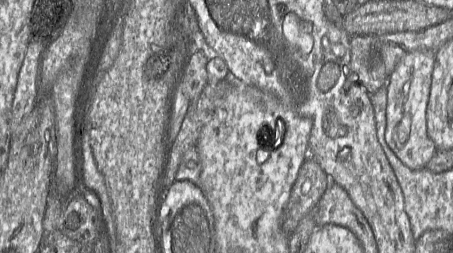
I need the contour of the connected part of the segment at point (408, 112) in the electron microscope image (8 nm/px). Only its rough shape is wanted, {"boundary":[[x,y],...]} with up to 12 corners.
{"boundary":[[434,50],[389,75],[385,141],[409,168],[437,148],[427,132]]}

